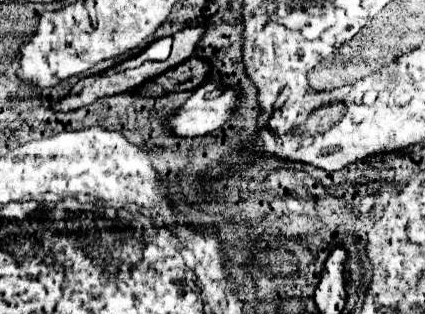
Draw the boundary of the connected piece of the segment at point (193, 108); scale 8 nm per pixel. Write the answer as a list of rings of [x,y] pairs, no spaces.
[[[218,83],[200,85],[176,111],[172,111],[166,117],[168,133],[174,135],[174,137],[184,137],[184,139],[190,137],[192,139],[192,137],[202,137],[202,135],[208,135],[208,133],[220,129],[228,121],[228,117],[232,115],[236,95],[238,95],[236,91],[222,89]]]

